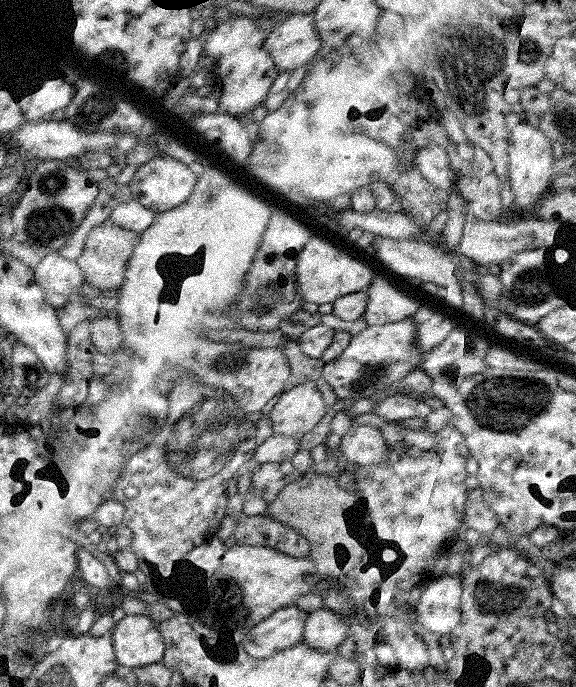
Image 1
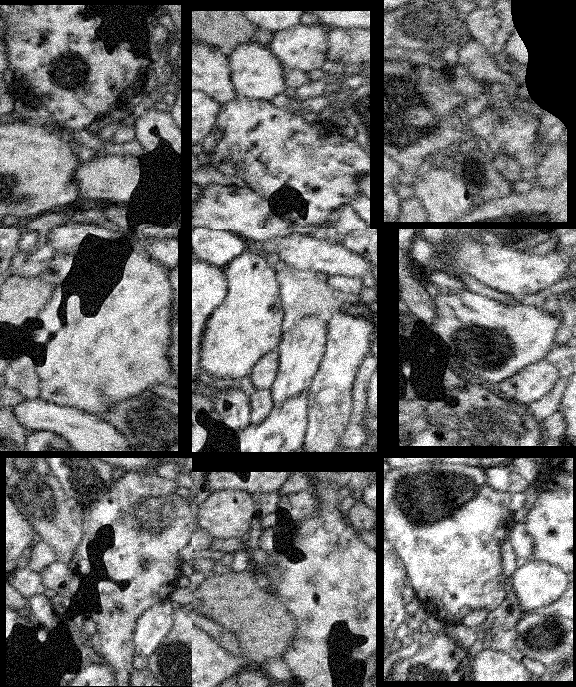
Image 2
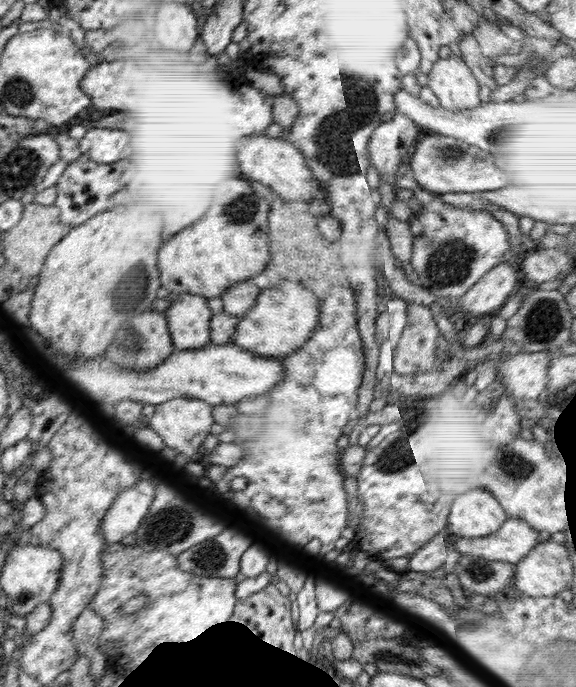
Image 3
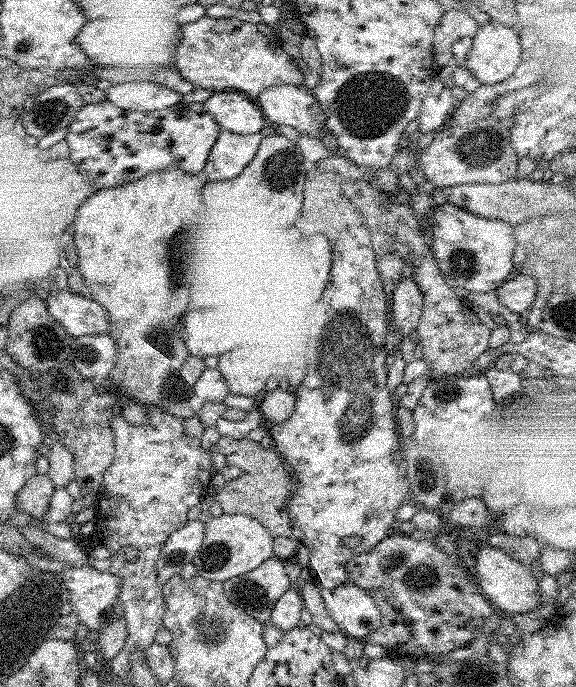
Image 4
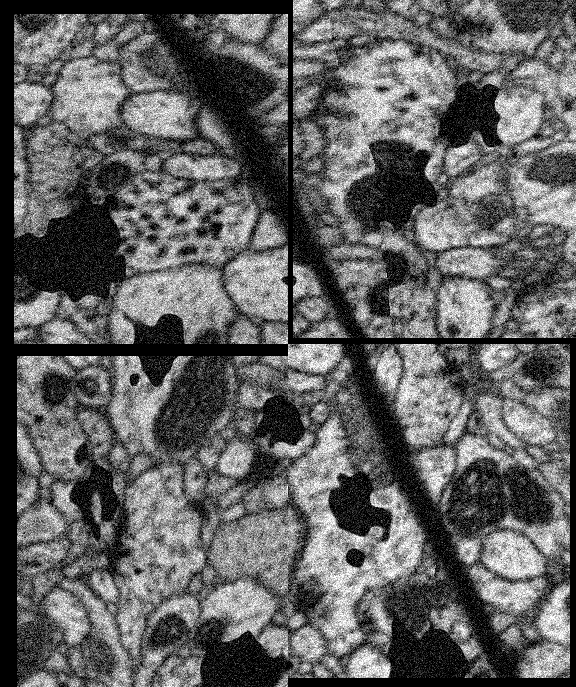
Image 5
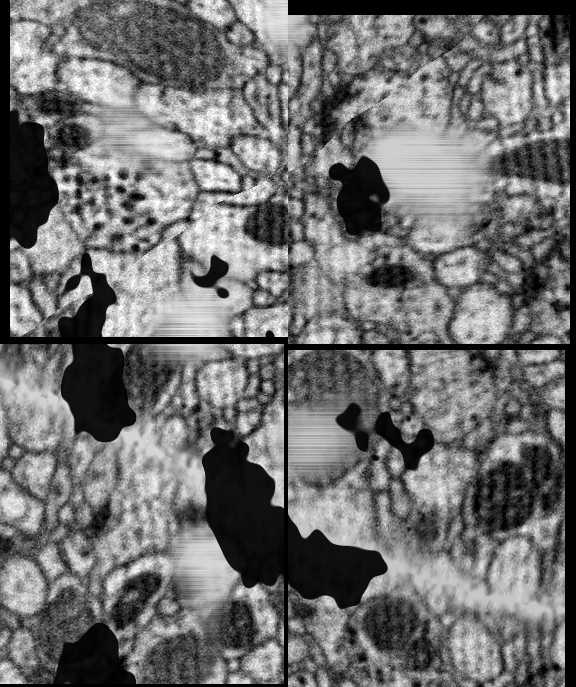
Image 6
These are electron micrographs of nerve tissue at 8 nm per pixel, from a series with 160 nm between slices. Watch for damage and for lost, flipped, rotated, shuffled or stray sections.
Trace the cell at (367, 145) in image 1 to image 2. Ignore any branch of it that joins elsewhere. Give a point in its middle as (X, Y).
(223, 209)

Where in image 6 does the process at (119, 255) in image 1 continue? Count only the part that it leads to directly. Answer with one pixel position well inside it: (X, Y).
(51, 244)

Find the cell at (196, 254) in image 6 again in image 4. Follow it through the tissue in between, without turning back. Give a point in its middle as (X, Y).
(269, 196)

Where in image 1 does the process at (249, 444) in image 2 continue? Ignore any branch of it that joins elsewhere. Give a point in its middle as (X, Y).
(378, 355)

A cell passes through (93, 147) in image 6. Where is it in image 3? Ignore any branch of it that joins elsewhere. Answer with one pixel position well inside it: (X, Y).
(84, 190)

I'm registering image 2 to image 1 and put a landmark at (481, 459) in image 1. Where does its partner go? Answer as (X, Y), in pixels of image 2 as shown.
(412, 562)

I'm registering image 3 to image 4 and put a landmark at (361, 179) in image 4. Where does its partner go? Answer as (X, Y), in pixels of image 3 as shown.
(335, 234)

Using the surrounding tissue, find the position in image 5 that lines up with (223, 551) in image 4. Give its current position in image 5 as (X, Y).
(225, 624)

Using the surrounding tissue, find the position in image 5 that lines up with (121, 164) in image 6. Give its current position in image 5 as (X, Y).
(166, 193)

